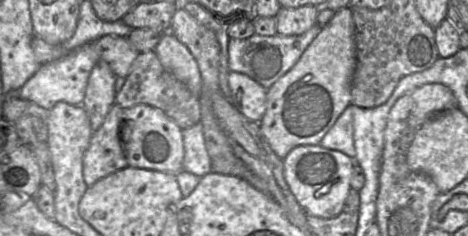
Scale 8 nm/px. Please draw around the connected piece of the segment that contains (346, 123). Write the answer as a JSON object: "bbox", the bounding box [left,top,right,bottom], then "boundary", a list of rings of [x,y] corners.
{"bbox":[320,105,354,160],"boundary":[[[349,105],[320,142],[323,148],[340,151],[354,160],[353,107]]]}

